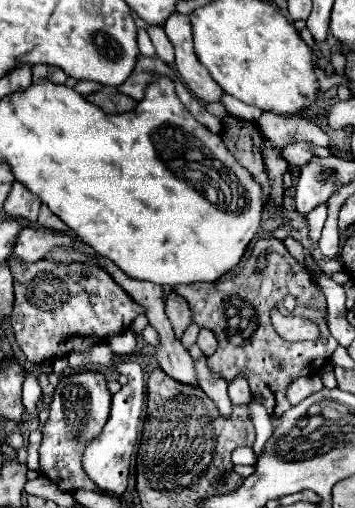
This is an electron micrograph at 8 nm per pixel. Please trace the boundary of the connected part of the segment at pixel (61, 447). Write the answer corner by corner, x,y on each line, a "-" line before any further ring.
75,373
71,377
63,377
53,393
53,399
49,403
49,419
45,423
45,427
41,429
43,433
43,441
41,441
41,471
45,477
49,477
53,483
57,483
57,487
61,491
75,491
75,489
91,489
91,491
99,491
95,489
95,485
89,481
89,477
85,477
85,471
81,469
81,453
85,449
85,445
97,437
97,433
101,433
107,417
109,417
109,409
111,409
111,393
107,389
107,381
103,377
103,373

